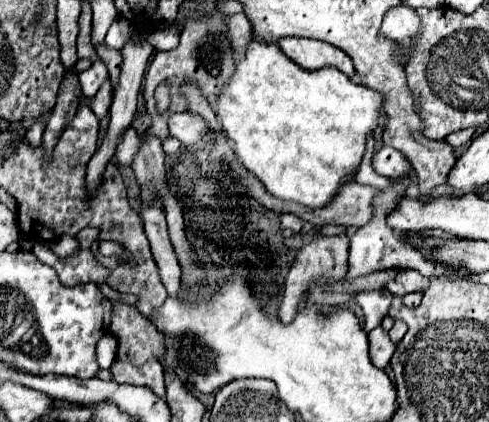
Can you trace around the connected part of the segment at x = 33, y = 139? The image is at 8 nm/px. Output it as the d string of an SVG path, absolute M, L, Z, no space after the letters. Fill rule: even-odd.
M35 123L35 125L27 131L25 141L29 143L29 147L37 147L37 145L41 145L41 135L43 135L43 129L45 129L45 123Z

